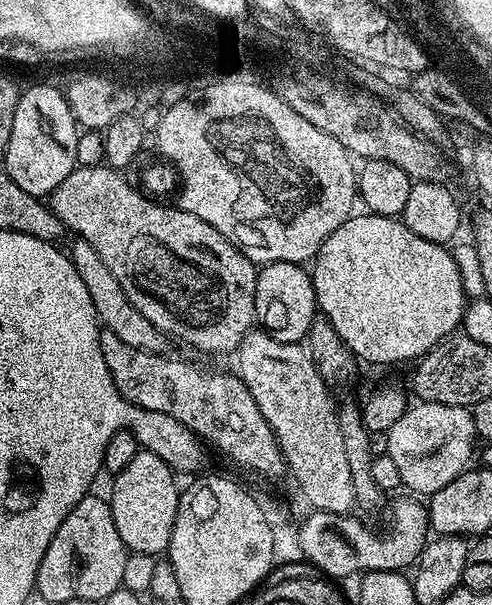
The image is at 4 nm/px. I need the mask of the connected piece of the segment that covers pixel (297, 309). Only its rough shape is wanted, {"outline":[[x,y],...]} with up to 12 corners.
{"outline":[[266,263],[254,293],[259,326],[280,342],[307,340],[318,318],[311,274]]}

